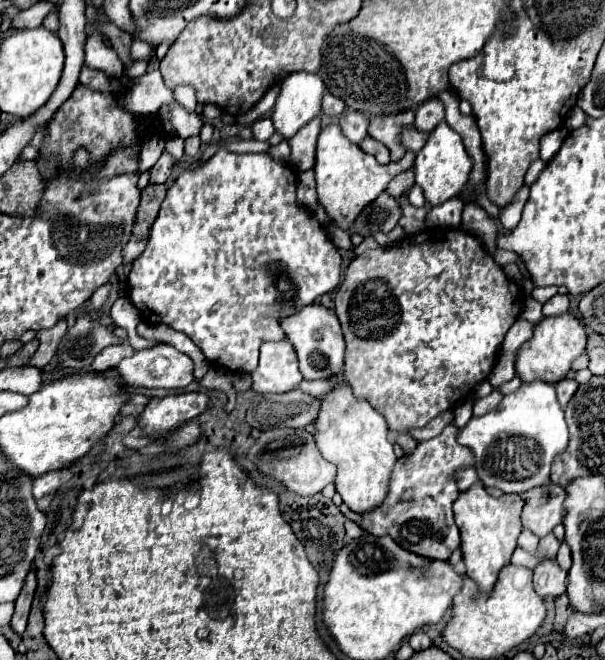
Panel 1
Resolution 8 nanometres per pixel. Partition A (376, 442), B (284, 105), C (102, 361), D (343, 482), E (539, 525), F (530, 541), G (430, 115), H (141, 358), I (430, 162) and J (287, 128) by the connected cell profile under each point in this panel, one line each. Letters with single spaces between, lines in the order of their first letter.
A D
B J
C
E
F
G
H
I

